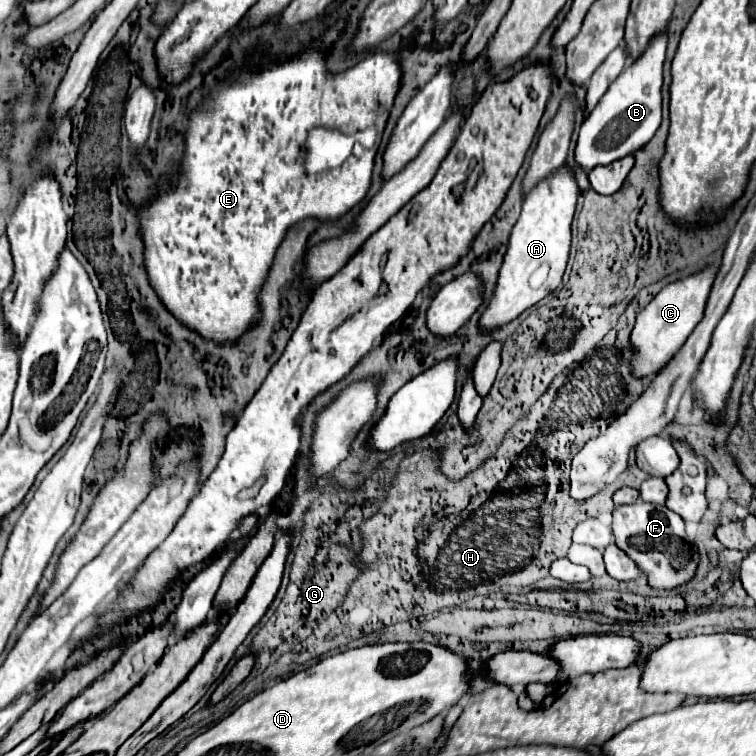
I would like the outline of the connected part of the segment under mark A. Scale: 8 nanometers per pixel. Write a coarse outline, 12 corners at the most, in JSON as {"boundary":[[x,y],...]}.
{"boundary":[[562,166],[512,228],[492,332],[562,284],[578,186]]}

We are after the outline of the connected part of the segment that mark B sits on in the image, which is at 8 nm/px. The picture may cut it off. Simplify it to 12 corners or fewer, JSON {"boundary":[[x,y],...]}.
{"boundary":[[666,34],[584,120],[590,172],[650,142],[662,120]]}

